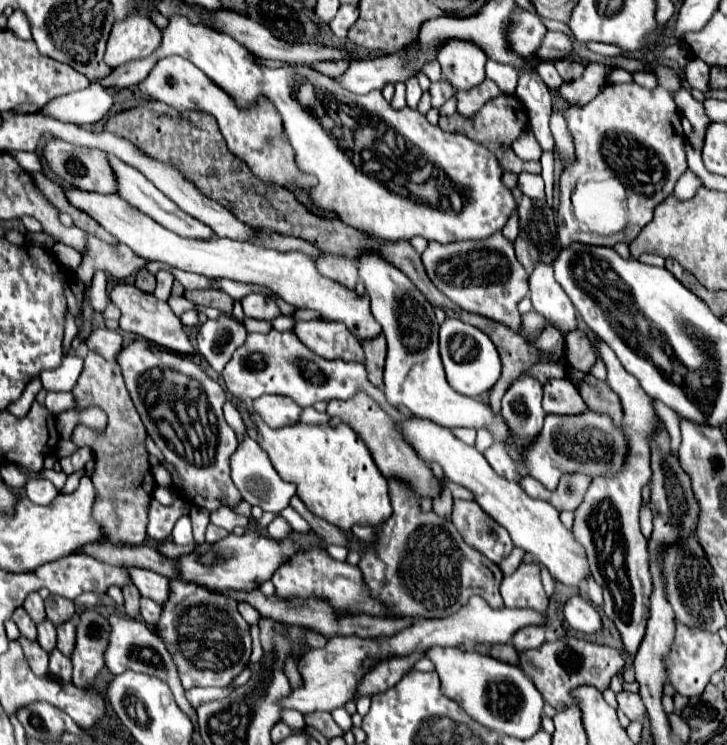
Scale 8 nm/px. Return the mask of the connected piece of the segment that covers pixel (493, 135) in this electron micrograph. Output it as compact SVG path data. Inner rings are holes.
M501 94L493 100L489 100L473 118L461 118L459 114L453 114L453 116L441 116L439 118L439 126L441 130L445 132L461 132L465 134L467 138L479 142L479 144L485 144L485 148L497 156L497 160L501 162L501 148L499 146L511 146L513 140L517 140L521 136L521 132L527 128L527 110L523 106L523 102L517 98L517 96L511 96L511 94Z

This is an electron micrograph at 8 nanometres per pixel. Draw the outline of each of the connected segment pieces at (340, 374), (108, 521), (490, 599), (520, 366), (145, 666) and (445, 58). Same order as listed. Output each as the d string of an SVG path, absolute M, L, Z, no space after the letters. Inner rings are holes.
M271 330L267 334L247 334L243 346L239 346L223 370L223 380L227 390L243 402L253 402L263 394L279 394L291 398L301 408L313 406L317 402L331 400L349 400L357 392L371 396L383 412L387 412L396 422L402 422L404 416L387 400L383 390L369 384L365 366L345 360L327 360L311 352L293 332Z
M89 352L85 356L85 366L73 388L73 394L77 398L79 408L101 406L109 418L105 434L97 434L85 426L77 426L77 430L73 430L71 436L76 446L91 446L95 452L97 466L93 474L93 486L97 490L97 498L93 506L93 518L105 530L105 538L111 544L143 544L147 536L147 506L151 500L155 480L147 460L147 432L125 388L119 364L101 358L101 354Z
M389 480L389 488L393 500L393 514L385 522L385 526L381 526L381 534L377 534L373 548L367 550L359 562L359 568L365 576L367 586L373 590L373 596L385 602L391 614L417 614L423 618L449 616L459 608L463 608L469 602L469 598L475 594L481 594L481 598L491 608L503 608L503 598L499 594L499 584L503 580L503 574L499 566L489 562L489 558L485 558L471 546L467 546L463 536L451 524L451 520L439 518L433 512L421 512L417 498L409 494L407 486Z
M467 312L467 314L469 314L467 322L477 326L479 330L485 330L485 334L489 334L489 338L493 340L493 344L499 350L503 374L501 374L497 386L493 386L493 390L489 392L489 404L493 406L493 410L501 410L501 398L503 398L505 390L509 388L509 384L515 378L519 378L527 368L531 368L535 362L545 360L545 352L535 348L519 332L511 330L509 326L505 326L501 322L495 322L487 316L473 314L473 312Z
M111 614L109 624L111 624L111 638L109 638L109 648L105 652L105 666L109 668L109 672L123 674L127 670L133 670L133 672L143 672L143 674L163 680L171 688L177 706L187 714L187 718L197 728L197 712L185 698L185 690L183 690L179 674L177 674L177 664L175 664L171 652L167 650L165 640L159 636L159 632L153 626L147 626L143 620L135 620L135 618L123 616L123 614Z
M449 40L441 48L437 56L443 76L457 90L467 90L485 80L485 52L473 42L465 40Z

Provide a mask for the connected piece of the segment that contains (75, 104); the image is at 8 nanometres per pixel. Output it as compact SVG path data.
M91 84L87 90L65 94L59 98L53 98L45 108L39 110L39 114L51 116L61 122L98 122L106 116L113 106L113 96L105 92L101 86Z

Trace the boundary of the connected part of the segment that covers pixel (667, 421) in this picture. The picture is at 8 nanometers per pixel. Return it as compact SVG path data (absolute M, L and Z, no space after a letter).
M653 400L654 409L671 436L671 452L678 455L681 443L680 417L658 400Z

